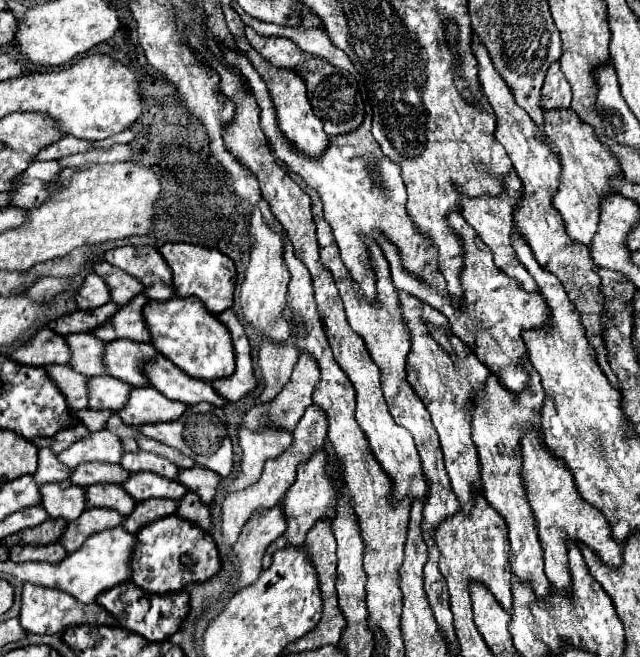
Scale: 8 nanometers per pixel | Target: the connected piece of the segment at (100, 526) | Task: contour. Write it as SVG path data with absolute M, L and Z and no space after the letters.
M89 507L79 519L75 521L69 521L63 537L61 537L61 545L73 553L77 551L87 537L99 533L99 531L105 531L105 529L113 529L113 527L119 527L123 523L123 515L117 513L117 511L109 511L109 509L95 509L95 507Z

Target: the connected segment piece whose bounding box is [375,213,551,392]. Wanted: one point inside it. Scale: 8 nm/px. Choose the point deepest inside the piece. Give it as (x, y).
(495, 311)

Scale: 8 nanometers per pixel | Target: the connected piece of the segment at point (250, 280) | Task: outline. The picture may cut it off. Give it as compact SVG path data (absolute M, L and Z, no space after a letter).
M255 207L249 215L249 239L251 239L251 259L245 273L245 281L239 291L243 315L255 329L265 333L269 339L283 343L289 339L289 323L283 319L283 307L285 307L285 295L289 283L289 271L285 271L285 261L283 261L285 235L273 231L263 221L261 211Z

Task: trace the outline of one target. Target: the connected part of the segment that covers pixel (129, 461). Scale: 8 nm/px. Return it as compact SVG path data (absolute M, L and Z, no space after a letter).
M145 451L125 453L121 459L121 467L127 469L129 473L151 471L151 473L157 473L167 479L177 479L177 475L179 475L179 469L171 461L167 461L165 457L159 457L155 453L145 453Z

